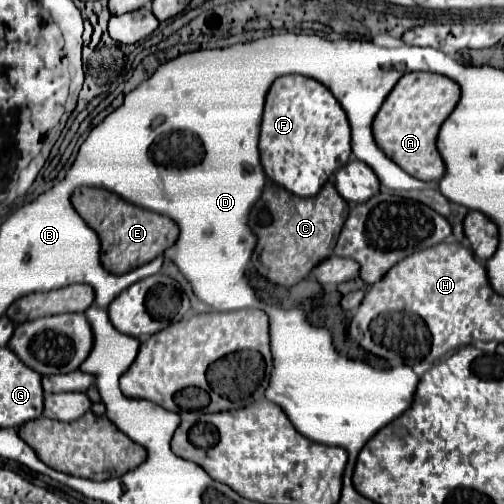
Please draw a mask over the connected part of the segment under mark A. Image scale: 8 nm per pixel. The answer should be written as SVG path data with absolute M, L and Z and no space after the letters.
M411 72L405 74L391 94L385 98L383 106L373 120L373 136L377 146L391 158L399 168L419 180L441 180L445 174L445 164L437 152L435 140L441 124L453 112L459 102L459 86L441 74L431 72Z

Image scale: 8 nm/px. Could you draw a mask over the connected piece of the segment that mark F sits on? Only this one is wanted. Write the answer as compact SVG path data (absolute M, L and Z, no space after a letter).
M307 76L277 78L265 98L259 136L261 166L267 178L291 194L309 198L333 176L351 156L351 130L347 116L335 96L317 80Z

